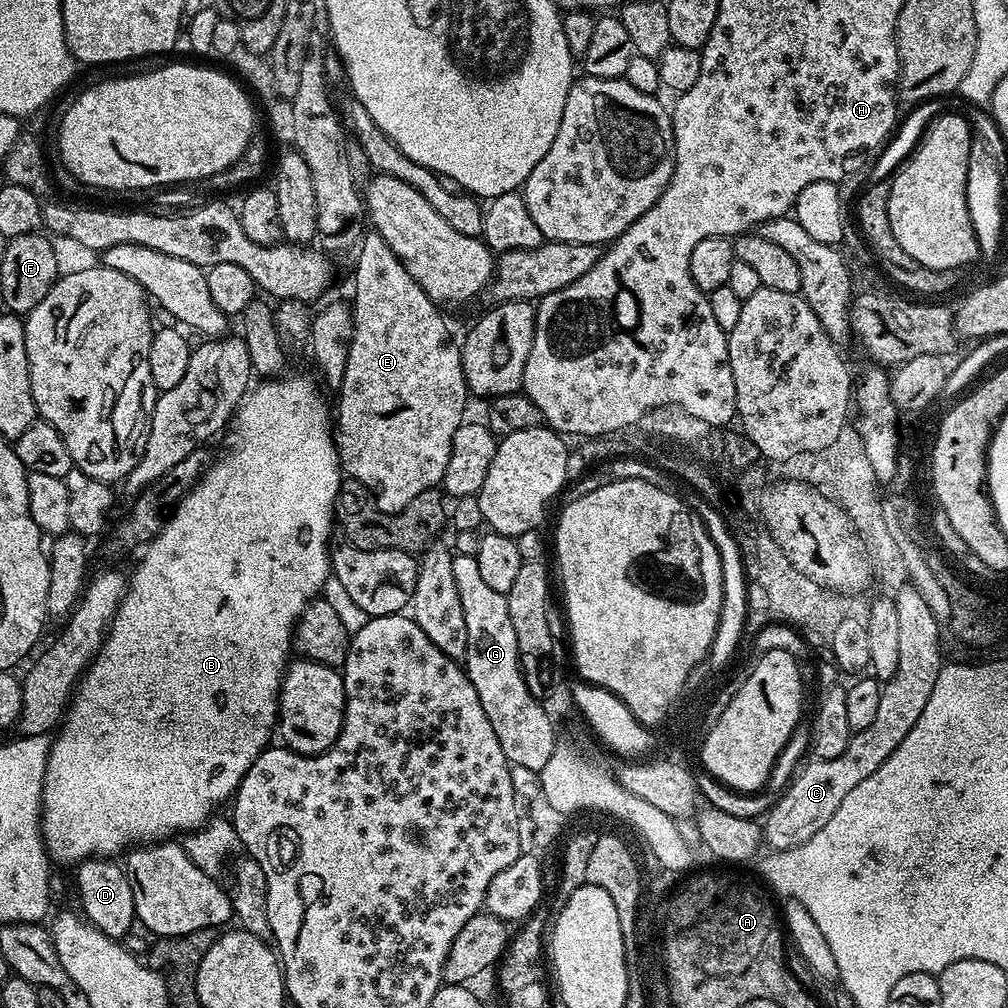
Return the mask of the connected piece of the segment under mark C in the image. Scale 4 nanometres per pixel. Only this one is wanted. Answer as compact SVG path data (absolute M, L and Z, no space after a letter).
M904 583L895 589L894 599L898 606L898 670L895 678L883 685L878 715L866 730L851 733L849 745L838 758L809 759L793 775L788 787L762 820L762 840L769 849L797 848L814 838L814 834L830 822L834 810L842 806L842 798L846 798L862 778L870 778L870 774L874 774L882 762L898 750L902 738L914 730L914 722L918 722L922 710L926 710L926 702L930 702L930 693L934 690L934 682L938 682L942 667L942 624L932 616L925 598L912 584Z

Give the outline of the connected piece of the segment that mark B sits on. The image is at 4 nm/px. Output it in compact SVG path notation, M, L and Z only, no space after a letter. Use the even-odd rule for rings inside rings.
M281 375L279 378L268 378L260 385L253 387L251 391L241 400L239 408L236 409L231 421L230 427L223 433L224 449L220 453L215 453L214 459L205 467L204 474L197 484L189 490L183 498L176 503L167 520L164 521L164 527L153 540L147 541L143 549L144 557L140 560L140 565L133 572L130 572L128 589L118 606L118 610L112 619L112 627L108 630L108 635L104 638L104 645L92 660L92 665L87 668L83 676L80 677L80 683L77 684L75 692L72 693L72 703L69 704L67 712L64 713L64 719L55 733L48 749L48 761L46 762L46 774L44 775L44 789L42 790L42 802L40 803L40 833L44 836L44 846L48 849L49 857L57 864L69 864L75 866L81 864L83 860L89 858L116 858L121 854L137 846L147 846L157 842L168 842L181 834L194 832L203 828L209 820L213 819L215 808L219 804L227 805L233 799L250 766L254 766L254 758L262 754L264 749L269 747L271 736L274 736L274 729L278 724L278 713L280 711L280 687L284 681L284 669L290 663L290 655L294 648L294 633L296 624L300 620L300 615L306 610L306 606L317 599L324 591L324 583L330 579L330 543L328 539L334 532L334 513L336 511L336 496L340 492L340 482L342 479L342 469L340 466L340 455L336 452L336 441L334 439L334 416L328 412L328 404L324 401L324 396L320 393L321 385L311 380L308 376L288 376ZM313 400L316 403L316 417L308 421L308 403Z

